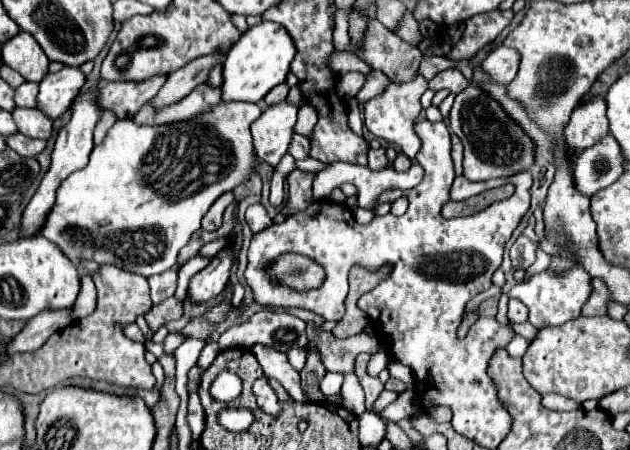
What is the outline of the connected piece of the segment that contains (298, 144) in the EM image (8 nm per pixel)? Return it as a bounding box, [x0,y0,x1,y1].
[289,133,311,160]

